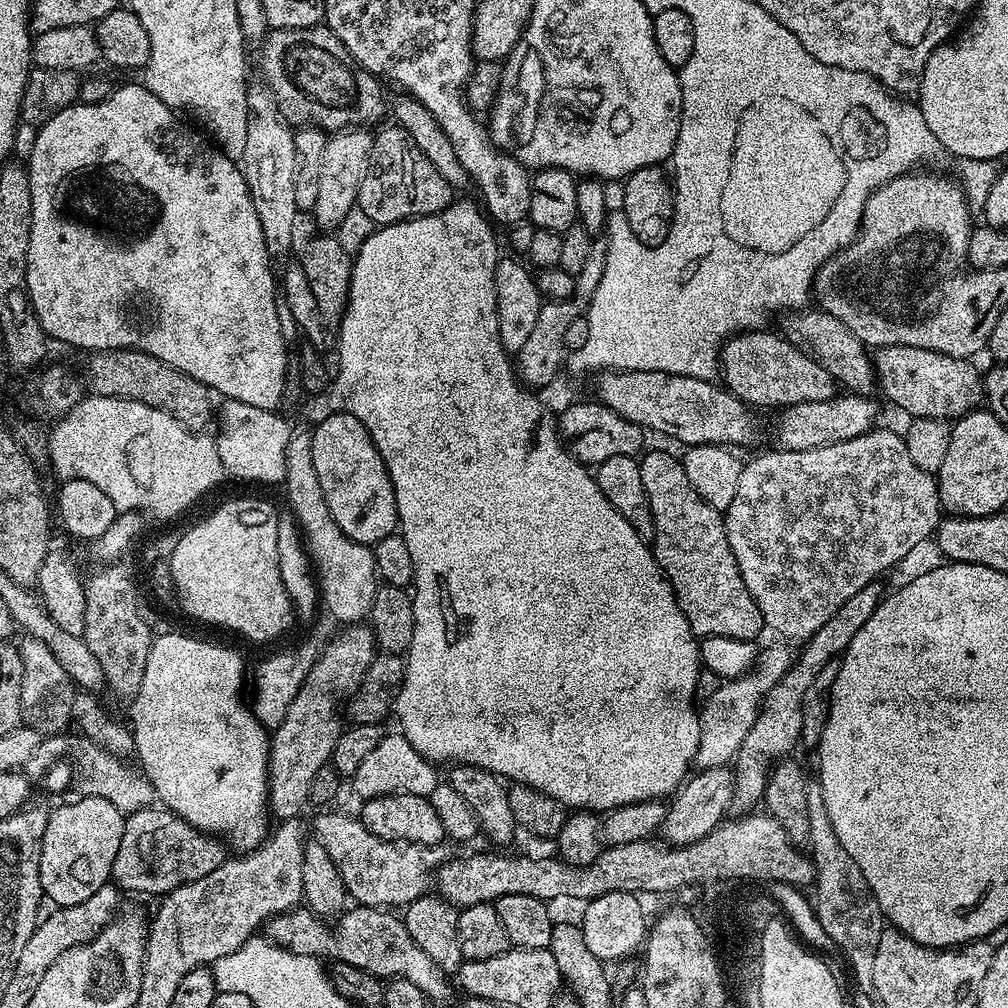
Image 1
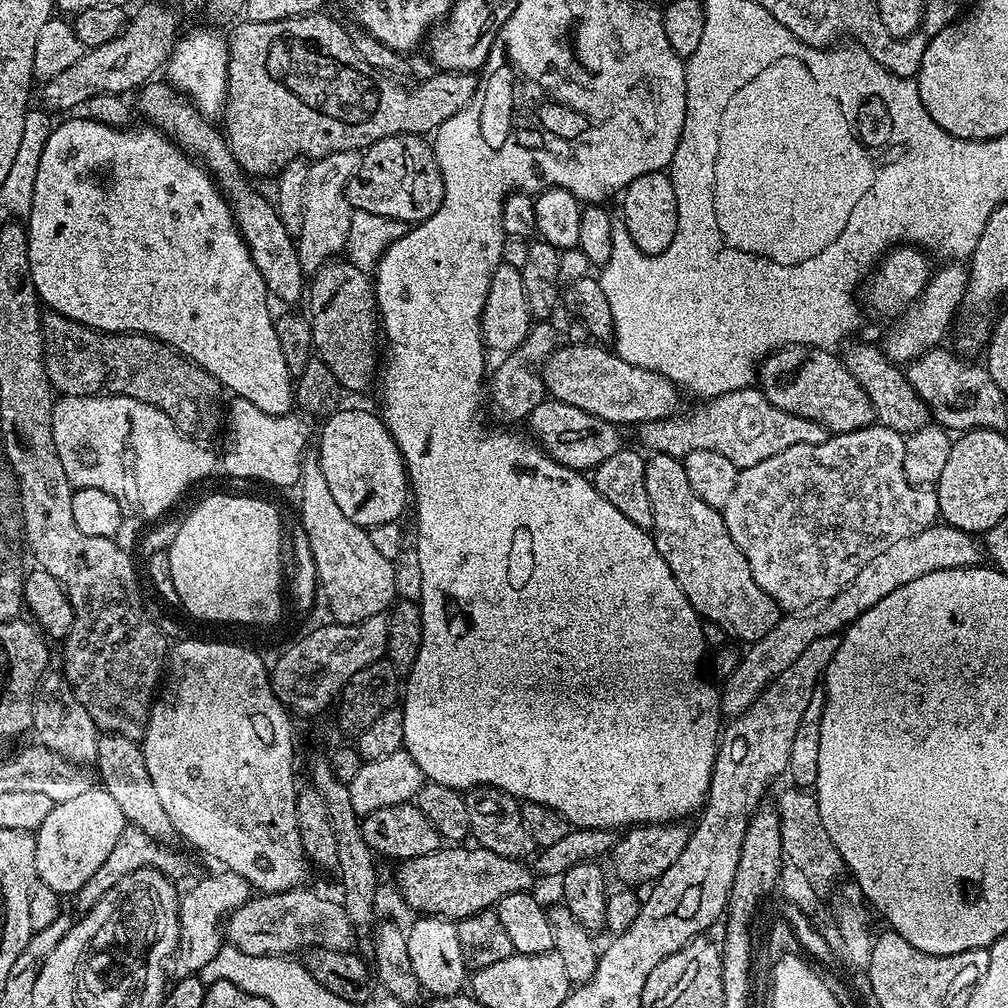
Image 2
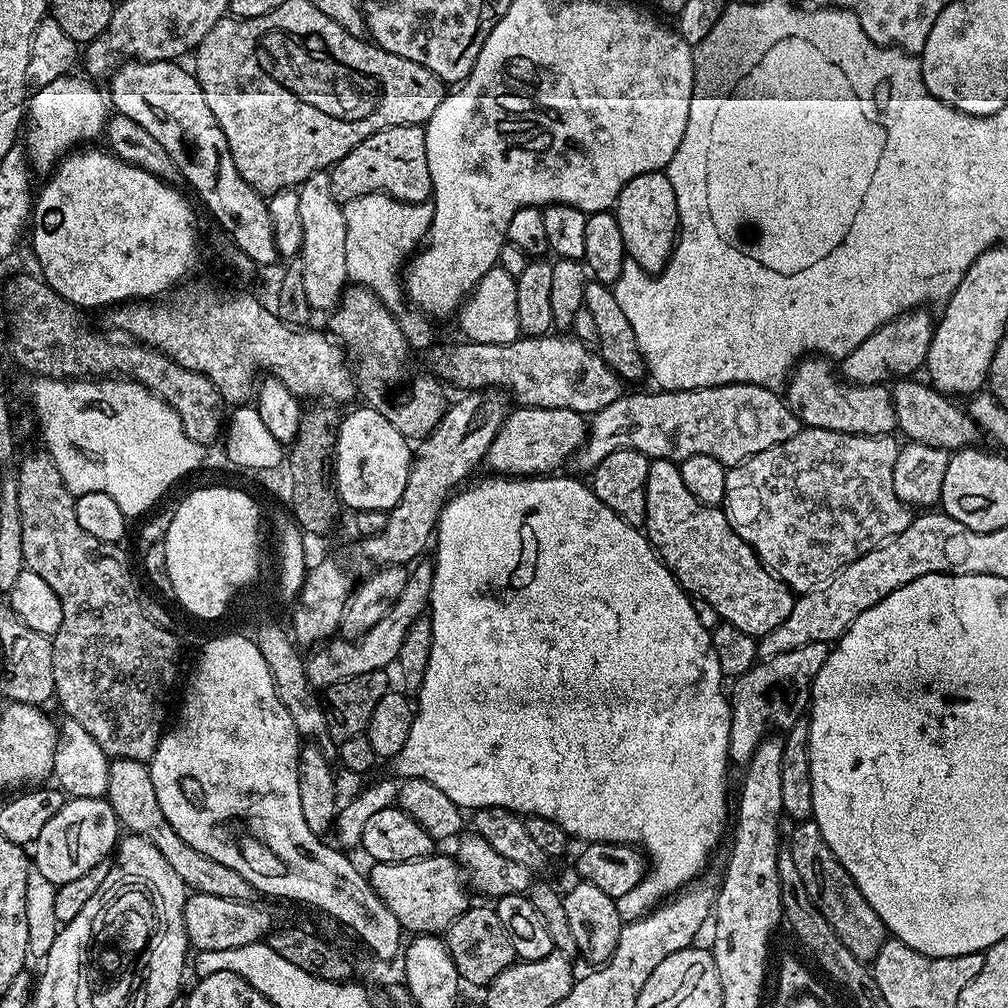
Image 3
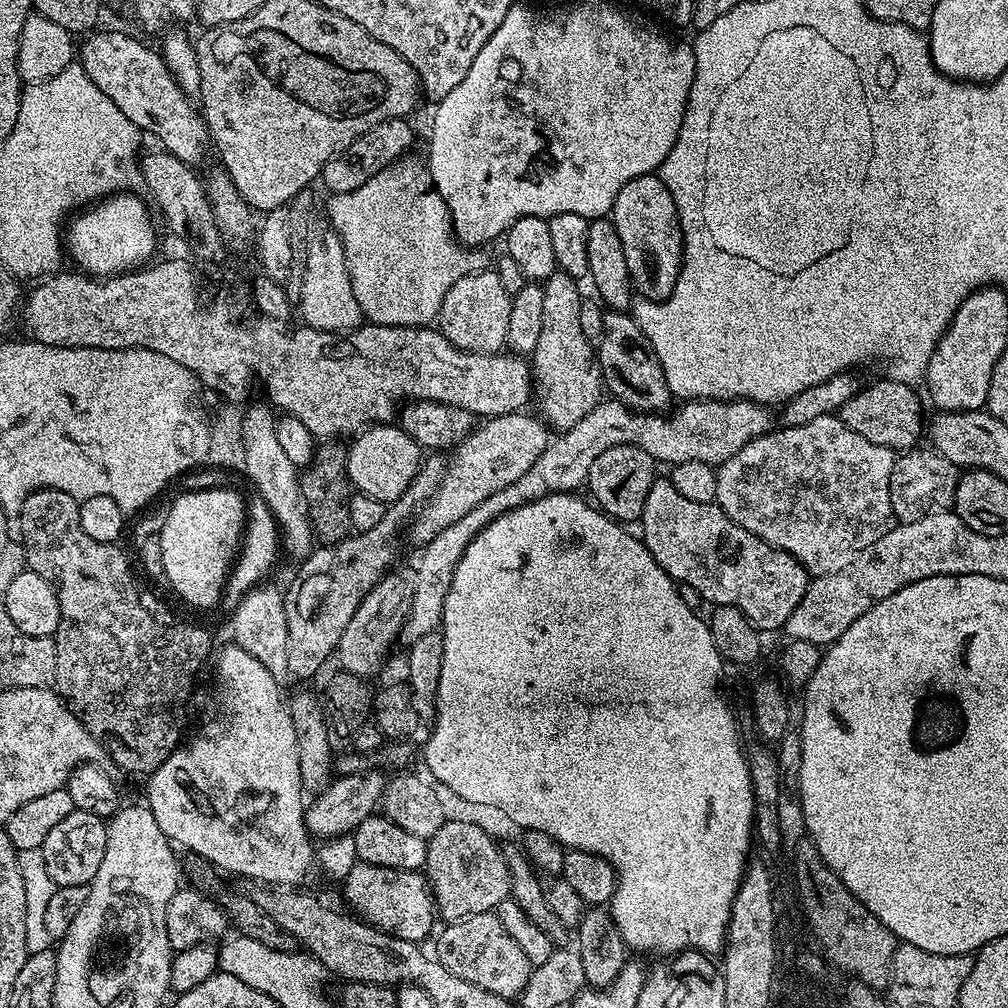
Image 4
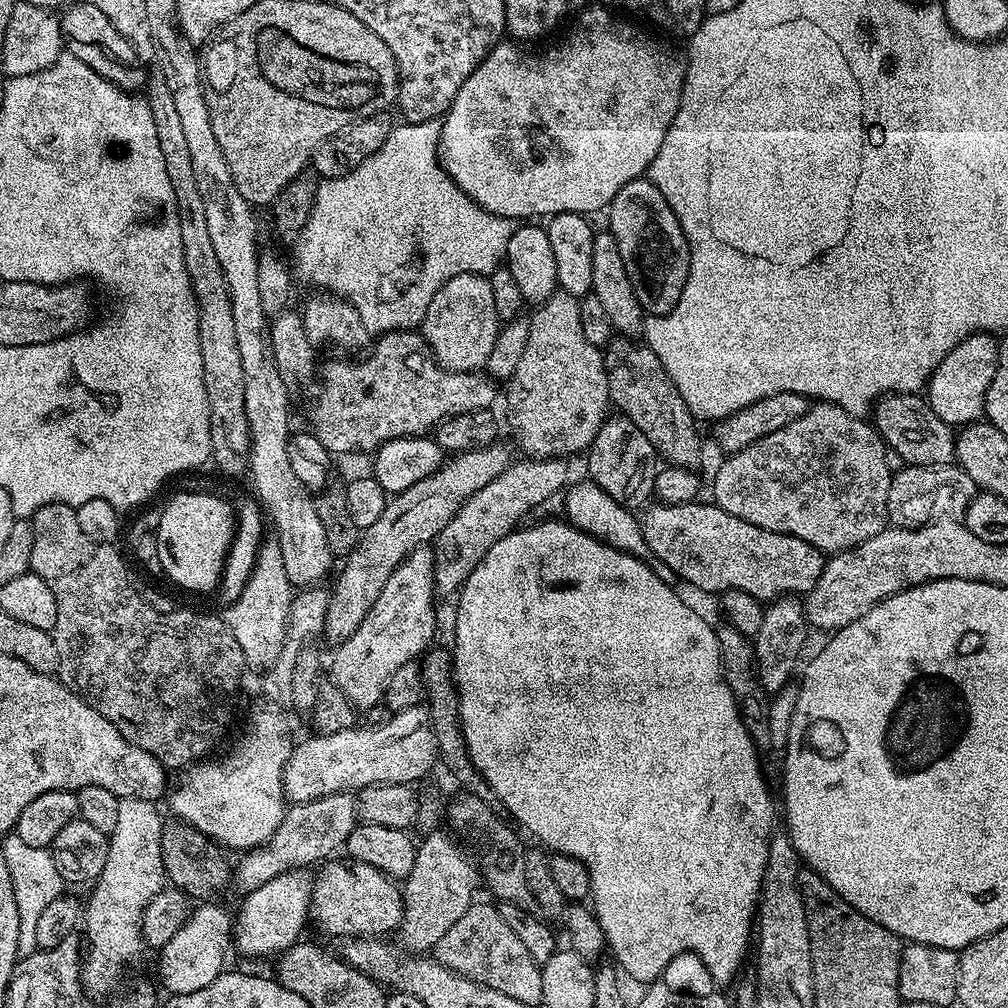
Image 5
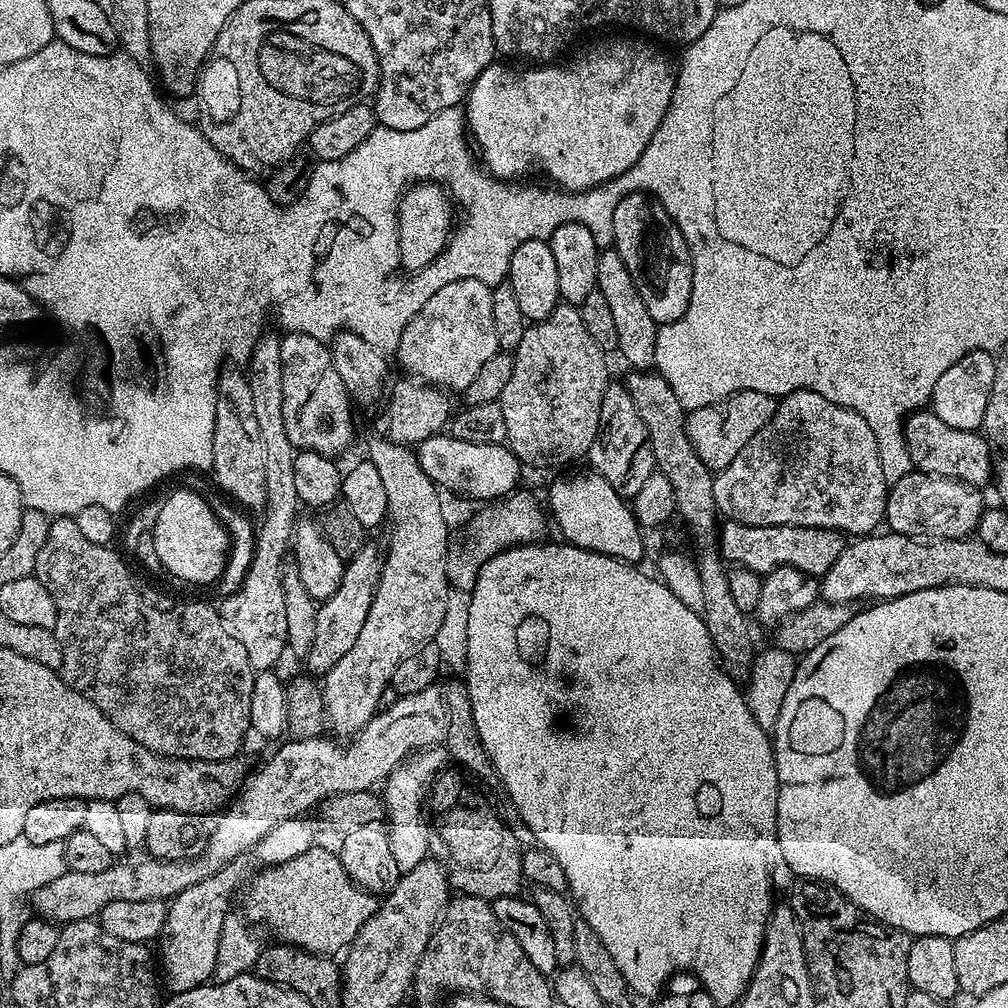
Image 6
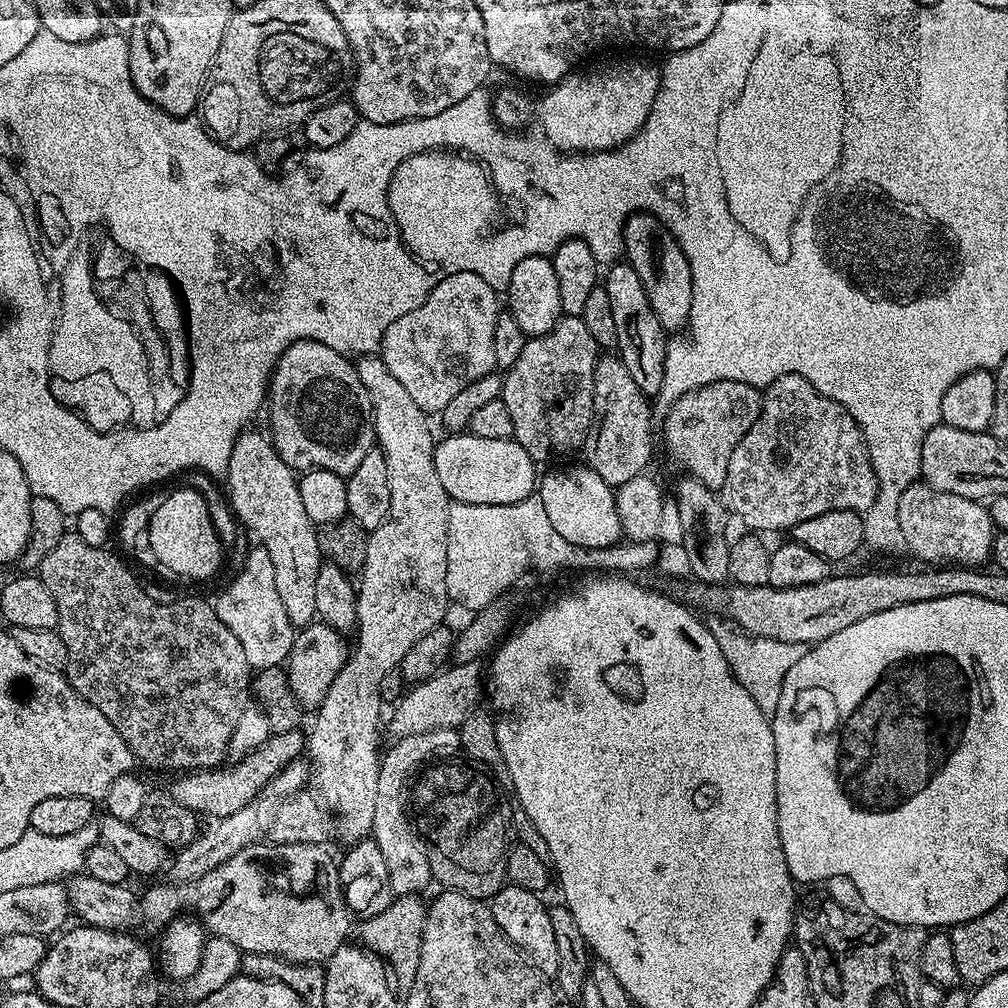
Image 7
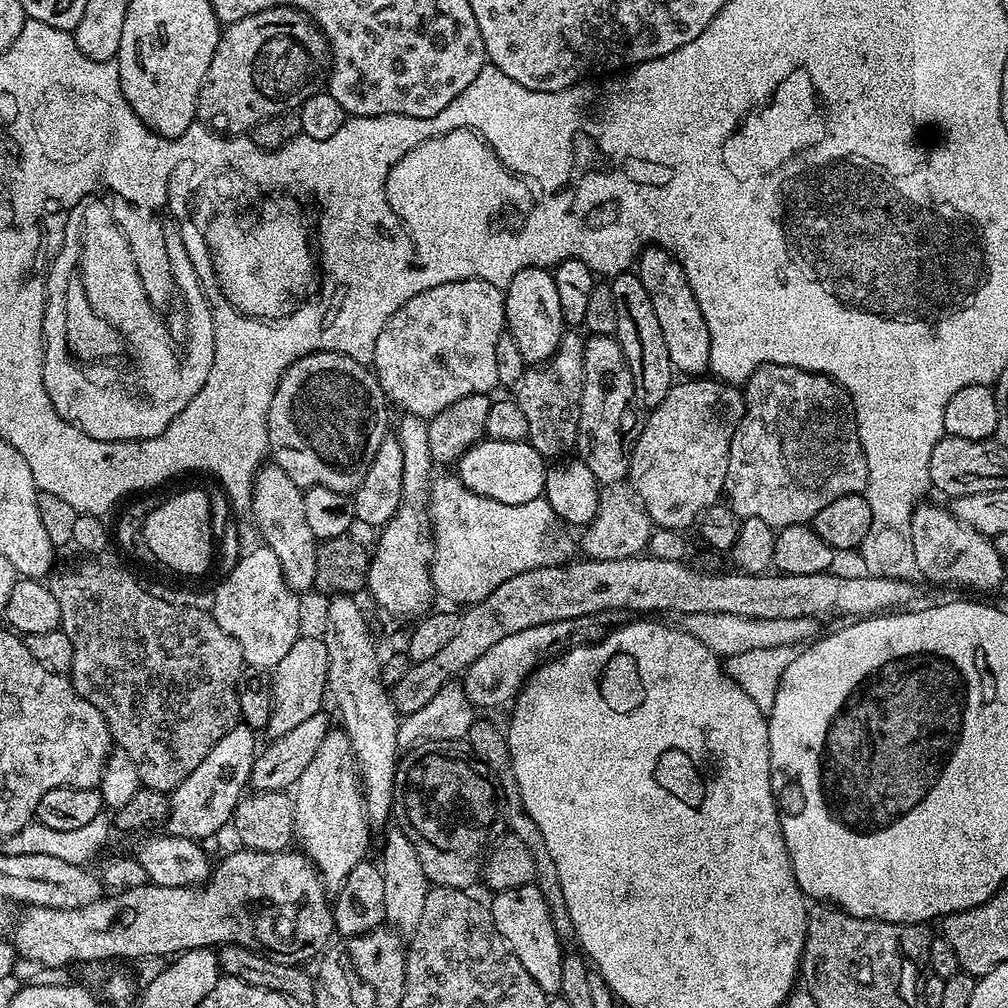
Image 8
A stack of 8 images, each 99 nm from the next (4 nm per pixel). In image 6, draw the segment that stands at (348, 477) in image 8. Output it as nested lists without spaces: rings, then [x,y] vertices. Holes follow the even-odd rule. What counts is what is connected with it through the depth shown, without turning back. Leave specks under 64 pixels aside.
[[[289,332],[281,339],[280,353],[282,354],[282,422],[286,422],[286,434],[292,447],[301,452],[317,452],[323,456],[339,457],[339,452],[346,451],[356,436],[356,424],[352,421],[354,401],[338,370],[334,370],[329,345],[310,334]]]

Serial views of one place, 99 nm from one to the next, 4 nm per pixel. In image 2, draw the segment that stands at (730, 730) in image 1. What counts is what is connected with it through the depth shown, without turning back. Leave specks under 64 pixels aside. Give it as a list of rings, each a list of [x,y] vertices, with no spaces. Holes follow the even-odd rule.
[[[943,522],[932,524],[910,538],[902,538],[902,542],[894,542],[890,550],[882,550],[878,558],[866,562],[866,566],[854,574],[854,580],[833,600],[807,614],[785,615],[765,636],[751,641],[747,645],[748,653],[741,655],[737,668],[723,681],[724,692],[722,688],[719,693],[721,713],[728,718],[740,716],[755,702],[765,686],[782,674],[782,670],[786,670],[786,666],[790,666],[790,662],[794,662],[810,642],[814,642],[814,638],[843,633],[862,613],[870,610],[874,602],[882,602],[882,598],[898,590],[898,586],[906,586],[906,582],[914,582],[914,578],[922,578],[922,574],[934,574],[934,570],[977,567],[981,563],[980,556],[982,560],[981,545],[973,533]]]

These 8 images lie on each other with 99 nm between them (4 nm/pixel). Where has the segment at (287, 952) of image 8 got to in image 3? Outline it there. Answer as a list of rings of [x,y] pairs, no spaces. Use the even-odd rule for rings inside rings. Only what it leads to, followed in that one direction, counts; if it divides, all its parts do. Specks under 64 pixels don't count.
[[[433,854],[426,858],[418,858],[410,862],[386,862],[385,864],[373,863],[372,869],[367,869],[368,881],[372,888],[382,898],[382,902],[390,908],[394,918],[403,926],[408,934],[444,934],[448,927],[459,918],[470,906],[468,900],[469,889],[466,887],[466,877],[457,861],[451,855],[440,856]]]

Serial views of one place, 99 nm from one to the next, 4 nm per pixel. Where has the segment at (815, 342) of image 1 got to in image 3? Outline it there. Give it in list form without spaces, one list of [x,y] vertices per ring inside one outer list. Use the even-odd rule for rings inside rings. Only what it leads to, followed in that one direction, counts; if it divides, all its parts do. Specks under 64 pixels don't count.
[[[900,378],[891,385],[892,405],[894,406],[899,435],[904,435],[905,441],[942,448],[949,454],[962,448],[973,447],[979,441],[976,439],[981,439],[982,436],[979,426],[972,421],[971,416],[963,407],[956,408],[957,401],[955,399],[945,396],[937,388],[932,387],[931,383],[921,380],[920,378]]]

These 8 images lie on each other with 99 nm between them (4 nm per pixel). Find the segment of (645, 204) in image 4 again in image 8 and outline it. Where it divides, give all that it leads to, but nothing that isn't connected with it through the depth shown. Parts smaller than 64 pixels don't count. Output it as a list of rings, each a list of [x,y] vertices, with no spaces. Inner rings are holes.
[[[648,246],[638,257],[638,275],[642,286],[646,286],[646,294],[650,294],[650,302],[654,305],[654,315],[662,329],[666,354],[670,354],[673,369],[677,373],[684,372],[680,374],[688,378],[707,373],[712,335],[706,326],[706,318],[702,318],[698,298],[694,298],[694,290],[690,290],[686,270],[665,248]]]

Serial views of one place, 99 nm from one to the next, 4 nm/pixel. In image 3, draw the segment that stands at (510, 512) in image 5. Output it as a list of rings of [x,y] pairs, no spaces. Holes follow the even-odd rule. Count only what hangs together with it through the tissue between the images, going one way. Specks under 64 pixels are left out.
[[[727,384],[699,390],[655,391],[629,391],[610,402],[610,406],[594,413],[590,420],[590,435],[574,457],[577,473],[591,473],[602,462],[602,458],[606,458],[606,454],[618,450],[638,450],[643,456],[647,456],[649,461],[681,462],[692,455],[709,455],[725,466],[731,466],[742,463],[754,454],[762,454],[762,450],[770,450],[770,446],[786,442],[786,438],[794,438],[794,434],[798,434],[802,427],[800,419],[788,408],[785,397],[779,391],[762,386]],[[417,563],[409,571],[408,581],[402,594],[392,603],[392,609],[367,634],[357,636],[355,639],[333,638],[321,643],[313,651],[317,652],[312,657],[310,655],[307,657],[306,671],[313,689],[327,690],[331,684],[337,684],[351,676],[383,672],[389,667],[387,664],[395,665],[399,661],[402,642],[406,642],[406,632],[430,608],[428,599],[432,593],[432,564],[424,563]]]

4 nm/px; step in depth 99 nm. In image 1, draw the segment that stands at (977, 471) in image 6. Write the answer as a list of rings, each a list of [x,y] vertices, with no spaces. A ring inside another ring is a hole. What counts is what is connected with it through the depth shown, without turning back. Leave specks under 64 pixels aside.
[[[768,331],[742,332],[725,340],[720,353],[723,387],[756,410],[829,401],[837,395],[832,375],[813,356],[807,356],[775,331]]]

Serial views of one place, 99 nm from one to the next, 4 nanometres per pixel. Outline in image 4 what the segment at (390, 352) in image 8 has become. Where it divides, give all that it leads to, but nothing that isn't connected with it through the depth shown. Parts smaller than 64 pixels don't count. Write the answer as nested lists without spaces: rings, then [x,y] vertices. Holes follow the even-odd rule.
[[[494,270],[471,272],[450,286],[438,313],[438,328],[446,339],[462,350],[499,353],[505,347],[511,309],[512,296]]]

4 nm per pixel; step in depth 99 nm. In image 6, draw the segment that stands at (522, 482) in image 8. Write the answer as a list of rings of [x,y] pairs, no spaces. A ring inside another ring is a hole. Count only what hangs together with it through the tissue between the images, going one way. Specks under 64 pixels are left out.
[[[437,434],[418,445],[420,465],[424,473],[441,489],[449,488],[472,500],[496,502],[517,491],[522,465],[511,448],[504,444],[478,446],[478,442],[462,442],[450,434]]]

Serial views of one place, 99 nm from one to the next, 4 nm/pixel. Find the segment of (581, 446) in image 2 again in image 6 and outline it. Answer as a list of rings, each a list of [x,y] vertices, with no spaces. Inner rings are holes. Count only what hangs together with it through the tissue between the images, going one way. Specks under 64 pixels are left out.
[[[365,542],[362,550],[358,550],[358,554],[354,554],[347,560],[338,590],[316,609],[318,626],[314,630],[314,646],[310,646],[306,657],[309,673],[329,672],[338,662],[338,658],[342,658],[342,654],[346,654],[346,650],[350,650],[350,646],[358,642],[358,634],[362,631],[366,614],[370,614],[370,606],[374,602],[374,594],[380,581],[383,565],[384,556],[381,549],[379,552],[372,542]]]

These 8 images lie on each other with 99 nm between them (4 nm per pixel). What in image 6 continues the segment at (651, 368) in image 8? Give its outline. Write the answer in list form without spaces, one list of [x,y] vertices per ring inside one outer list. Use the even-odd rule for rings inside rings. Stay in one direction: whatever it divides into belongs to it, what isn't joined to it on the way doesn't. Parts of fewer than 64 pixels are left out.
[[[614,250],[601,251],[598,258],[598,278],[596,287],[606,296],[610,306],[611,316],[618,330],[618,352],[624,355],[624,360],[632,370],[648,370],[656,364],[654,346],[657,342],[656,330],[658,325],[650,318],[650,310],[642,303],[642,294],[634,286],[634,278],[630,278],[630,270],[626,270],[626,262]]]

